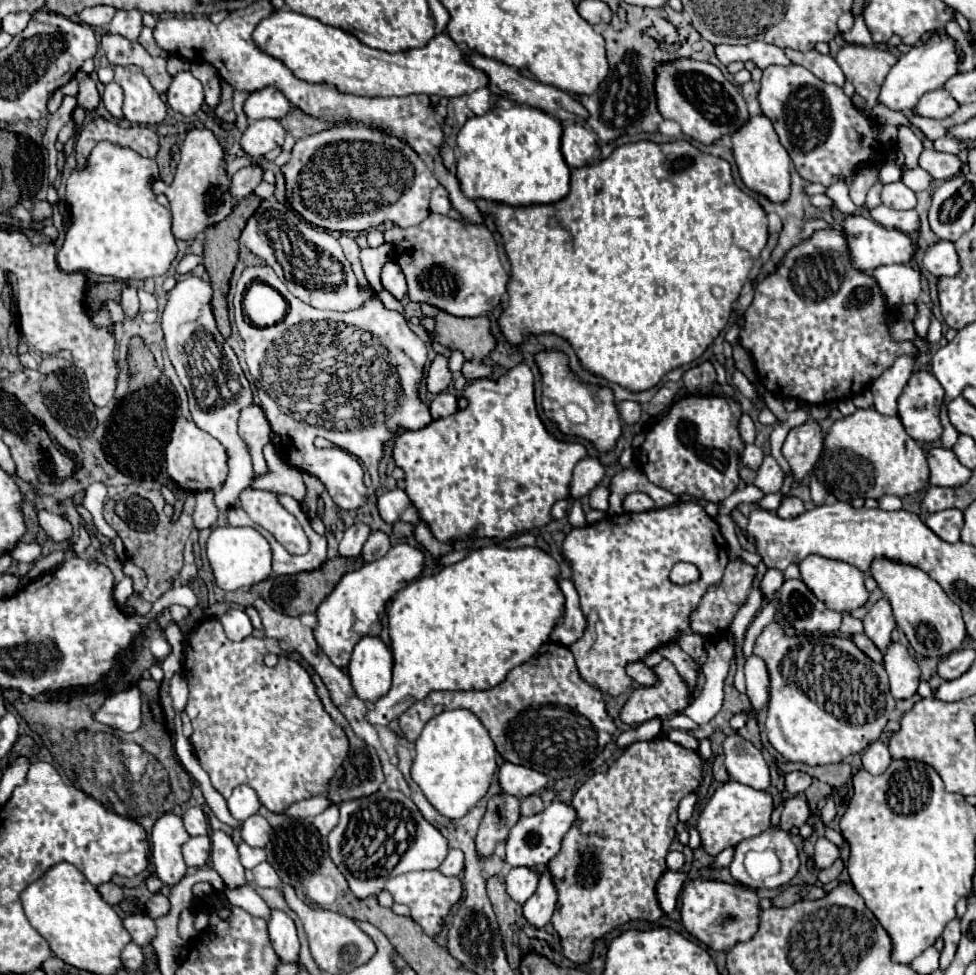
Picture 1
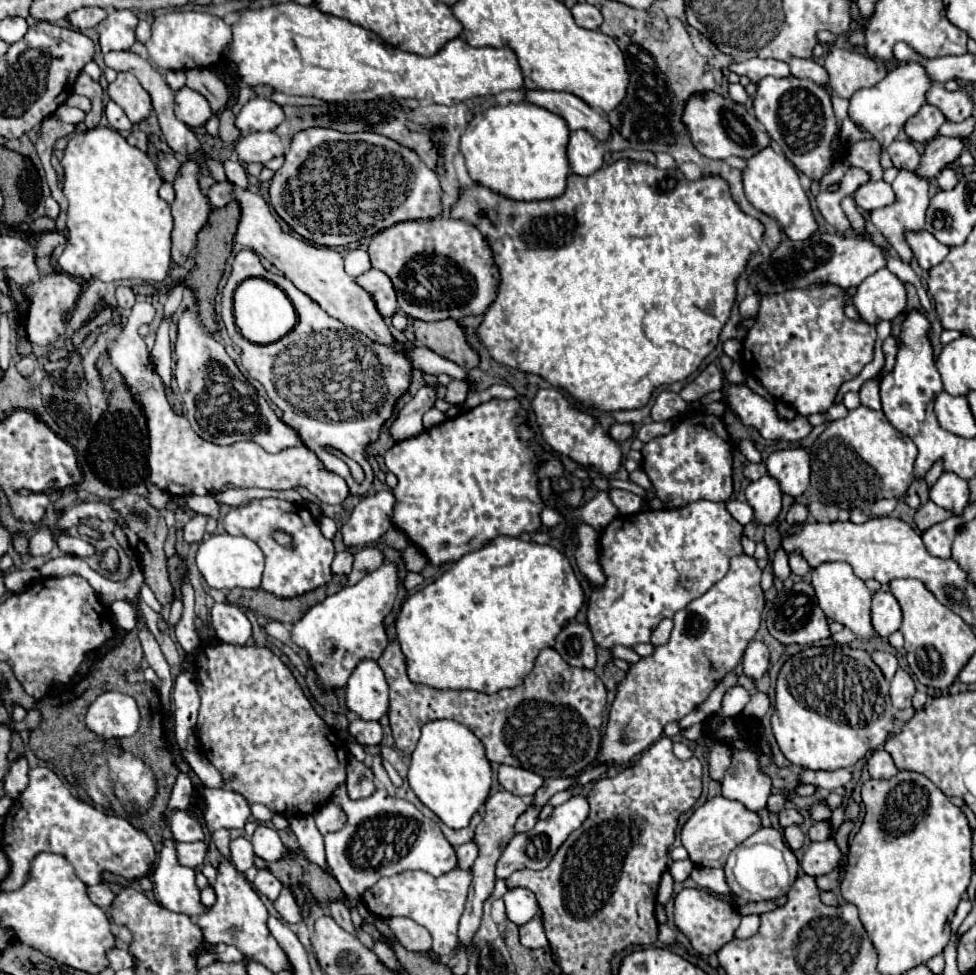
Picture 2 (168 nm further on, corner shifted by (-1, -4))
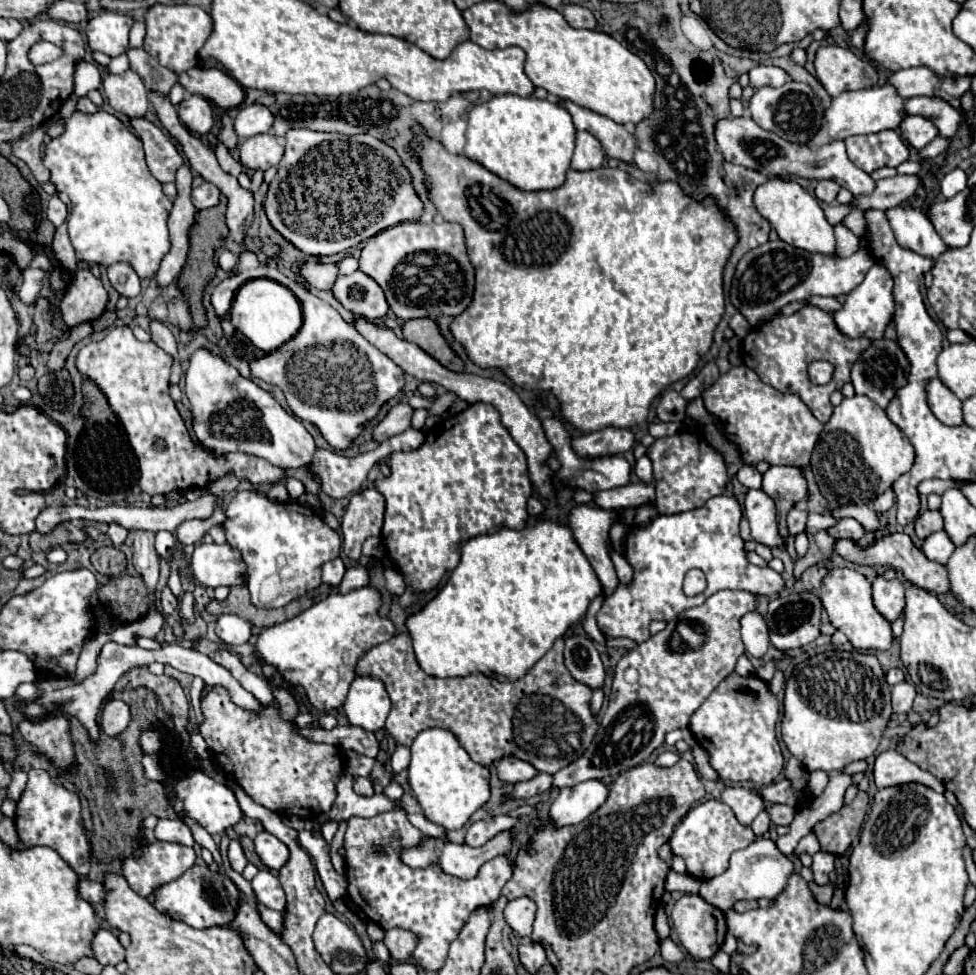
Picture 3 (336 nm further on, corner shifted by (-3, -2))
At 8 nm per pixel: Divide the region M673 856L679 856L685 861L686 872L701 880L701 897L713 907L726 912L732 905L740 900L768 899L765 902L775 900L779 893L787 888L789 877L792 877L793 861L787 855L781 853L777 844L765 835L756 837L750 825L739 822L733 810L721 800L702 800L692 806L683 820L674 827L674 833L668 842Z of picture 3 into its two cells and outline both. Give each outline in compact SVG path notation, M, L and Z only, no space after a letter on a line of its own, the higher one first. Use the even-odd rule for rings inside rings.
M710 799L692 806L683 820L674 827L668 843L671 845L672 855L685 861L689 875L706 880L721 875L727 869L730 855L739 849L745 849L755 838L750 825L739 822L729 805L721 800Z
M765 835L756 837L745 849L739 849L730 855L727 869L710 879L701 880L701 897L713 907L726 912L732 905L740 900L768 899L765 902L775 900L779 893L783 893L787 888L789 877L792 877L793 861L787 855L781 853L777 844L768 839Z

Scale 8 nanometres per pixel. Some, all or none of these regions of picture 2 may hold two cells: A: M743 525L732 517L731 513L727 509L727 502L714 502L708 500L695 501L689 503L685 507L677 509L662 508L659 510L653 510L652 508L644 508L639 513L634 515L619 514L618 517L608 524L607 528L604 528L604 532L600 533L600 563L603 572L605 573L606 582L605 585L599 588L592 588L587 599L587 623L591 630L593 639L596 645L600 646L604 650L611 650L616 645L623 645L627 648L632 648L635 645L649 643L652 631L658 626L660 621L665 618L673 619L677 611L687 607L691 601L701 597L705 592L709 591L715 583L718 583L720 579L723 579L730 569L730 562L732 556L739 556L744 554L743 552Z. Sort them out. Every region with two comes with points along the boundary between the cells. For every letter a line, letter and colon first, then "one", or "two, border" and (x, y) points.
A: one

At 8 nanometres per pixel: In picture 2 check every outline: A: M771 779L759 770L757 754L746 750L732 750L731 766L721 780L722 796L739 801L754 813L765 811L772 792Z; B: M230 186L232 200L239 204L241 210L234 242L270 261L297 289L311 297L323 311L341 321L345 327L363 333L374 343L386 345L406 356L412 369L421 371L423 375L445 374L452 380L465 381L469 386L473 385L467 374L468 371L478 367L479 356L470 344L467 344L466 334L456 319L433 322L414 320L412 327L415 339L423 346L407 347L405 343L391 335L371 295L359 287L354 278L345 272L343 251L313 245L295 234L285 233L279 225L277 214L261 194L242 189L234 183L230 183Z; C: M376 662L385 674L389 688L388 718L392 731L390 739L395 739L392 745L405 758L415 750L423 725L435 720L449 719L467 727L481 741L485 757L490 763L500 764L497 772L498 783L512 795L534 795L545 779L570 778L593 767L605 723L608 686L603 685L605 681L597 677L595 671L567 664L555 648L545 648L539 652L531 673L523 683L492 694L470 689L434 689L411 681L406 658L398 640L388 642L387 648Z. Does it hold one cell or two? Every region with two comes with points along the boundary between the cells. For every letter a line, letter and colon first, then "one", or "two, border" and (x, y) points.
A: one
B: two, border (423, 346), (427, 346), (467, 371)
C: two, border (500, 764), (511, 764), (532, 770), (543, 780)

